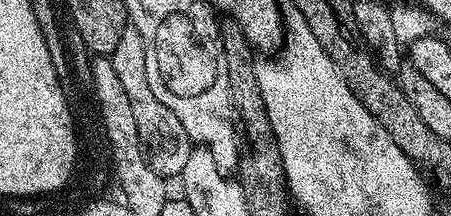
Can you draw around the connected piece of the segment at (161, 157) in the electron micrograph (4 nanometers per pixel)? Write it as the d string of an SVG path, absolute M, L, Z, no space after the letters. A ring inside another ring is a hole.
M127 26L124 34L120 34L120 42L116 42L116 50L109 57L124 91L128 94L128 102L132 102L132 114L136 117L136 130L140 134L142 149L146 152L148 162L156 174L163 178L181 177L184 166L192 149L192 142L180 126L180 120L156 94L152 94L152 86L148 86L148 66L144 66L144 42L140 34L132 26Z

